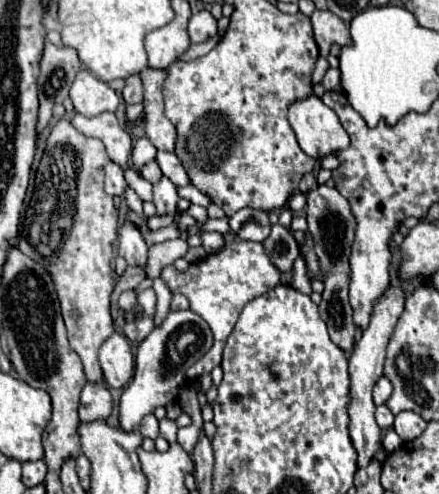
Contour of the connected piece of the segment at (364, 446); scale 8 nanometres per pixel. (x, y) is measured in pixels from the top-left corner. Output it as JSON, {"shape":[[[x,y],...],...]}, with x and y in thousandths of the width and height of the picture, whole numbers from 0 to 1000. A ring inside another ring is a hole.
{"shape":[[[886,581],[882,593],[859,609],[845,654],[836,662],[836,670],[827,670],[822,690],[813,694],[813,706],[800,715],[795,723],[795,759],[800,759],[800,820],[795,820],[795,844],[800,844],[800,893],[818,917],[818,945],[836,941],[854,913],[868,901],[868,868],[854,856],[854,816],[845,808],[845,787],[859,775],[859,767],[872,759],[872,731],[877,731],[877,706],[882,706],[882,690],[895,674],[895,662],[904,654],[904,642],[913,638],[923,613],[923,593],[913,581]]]}

